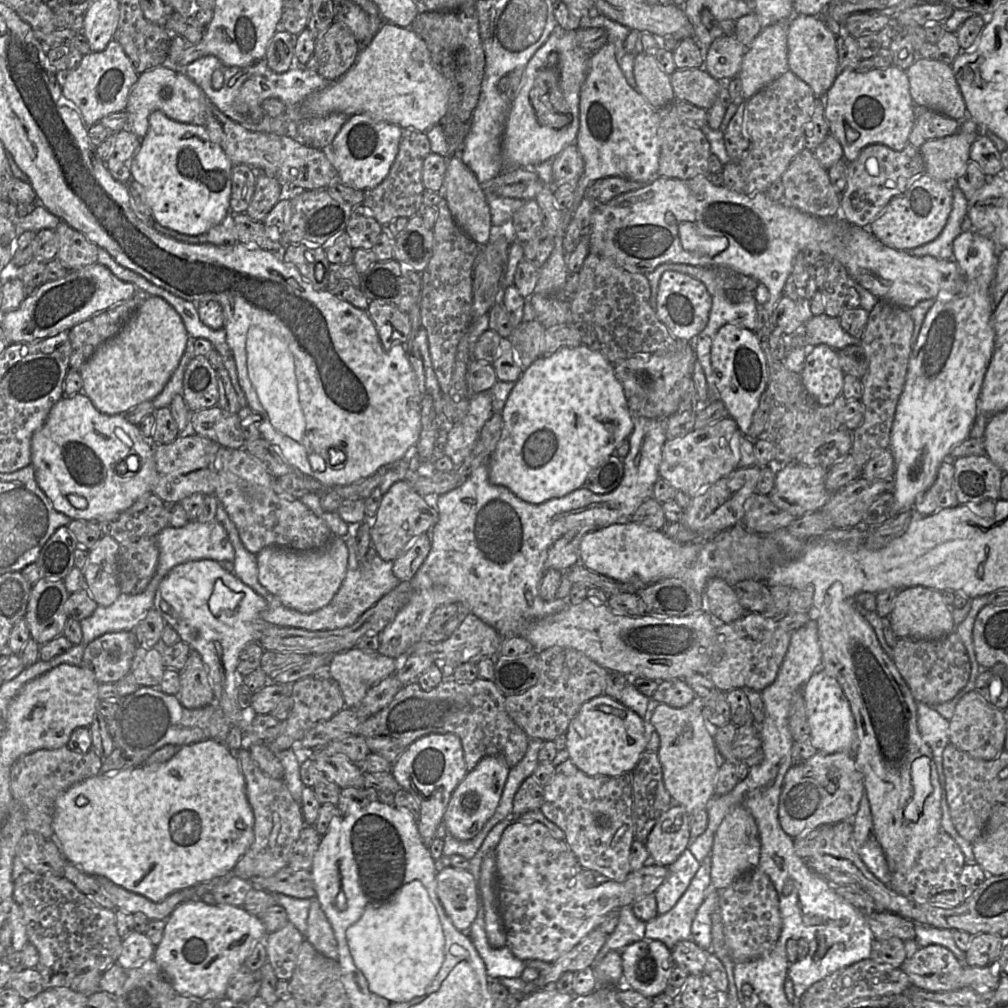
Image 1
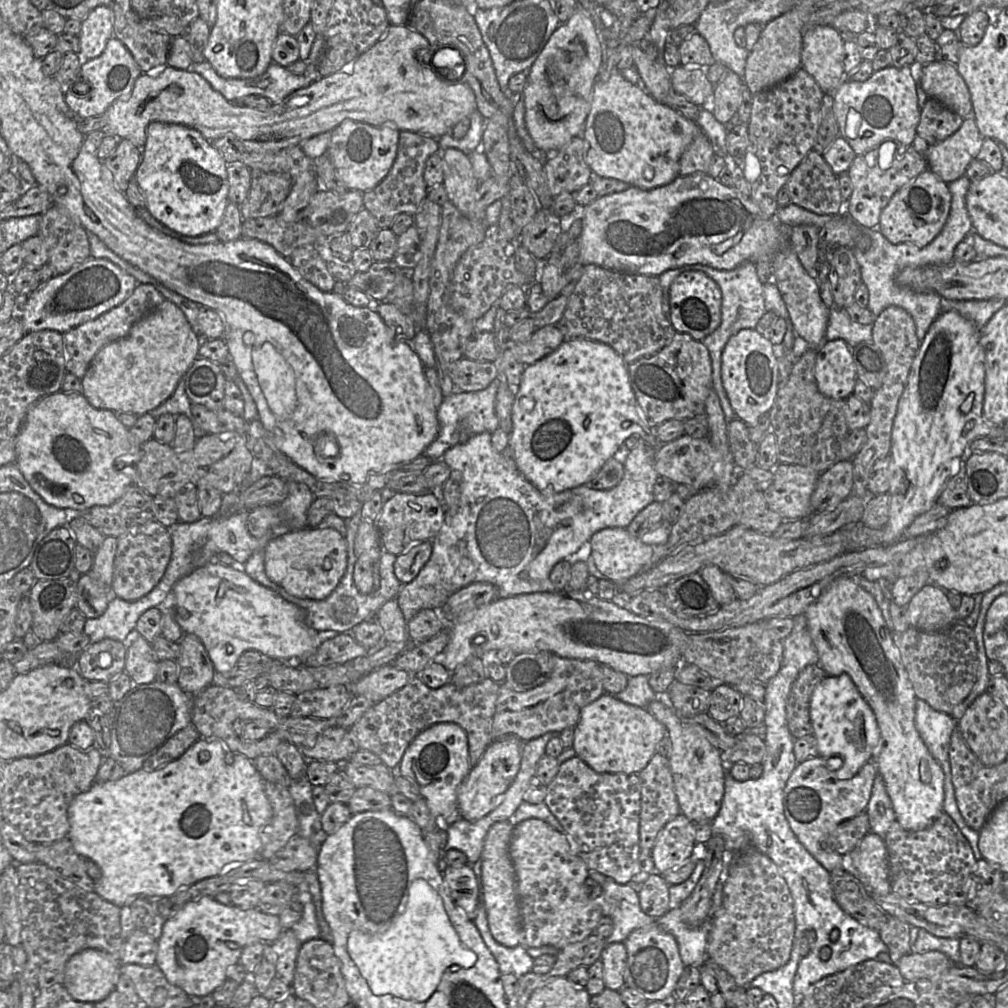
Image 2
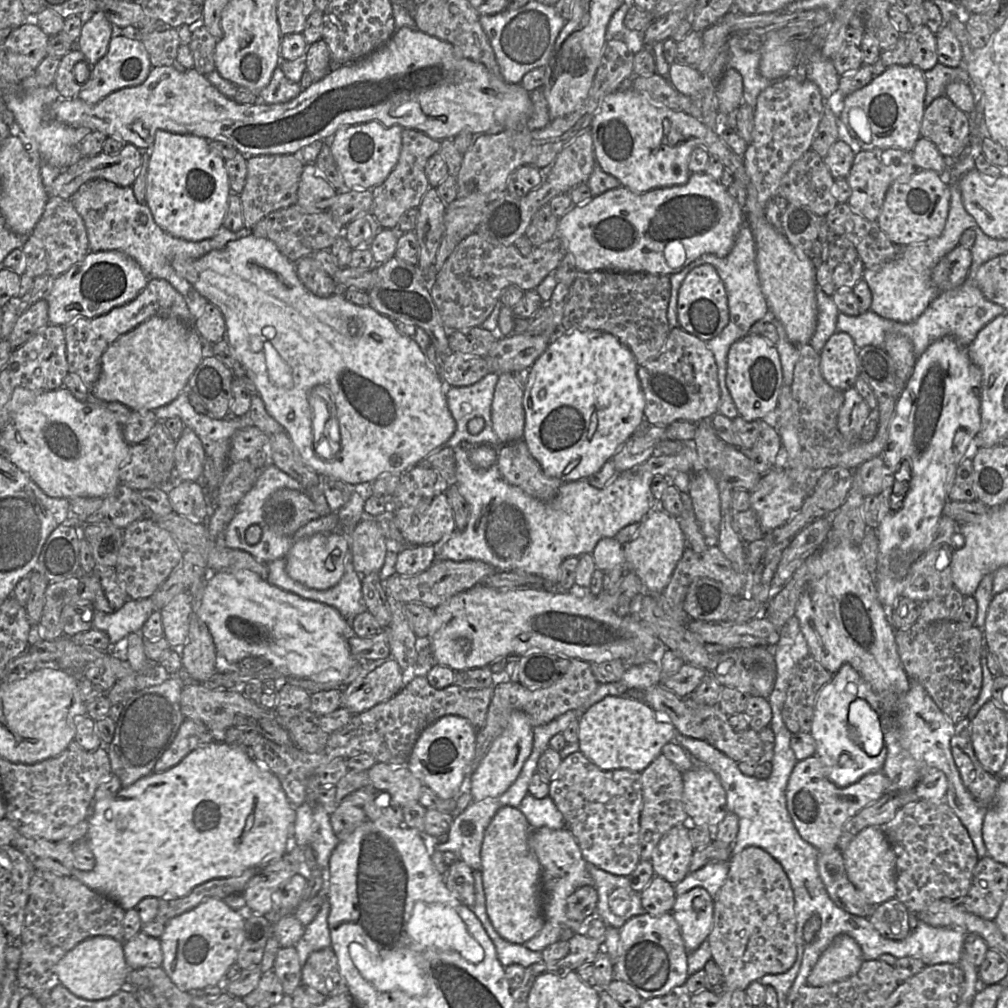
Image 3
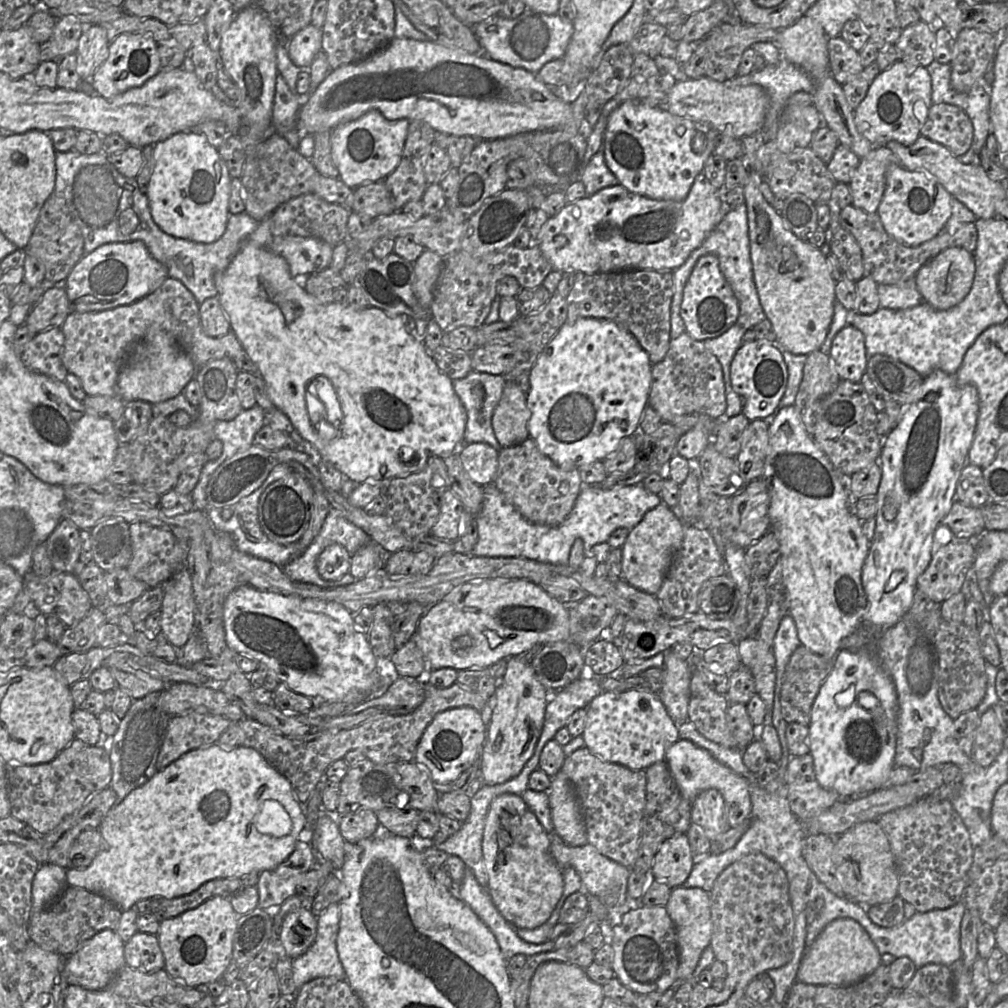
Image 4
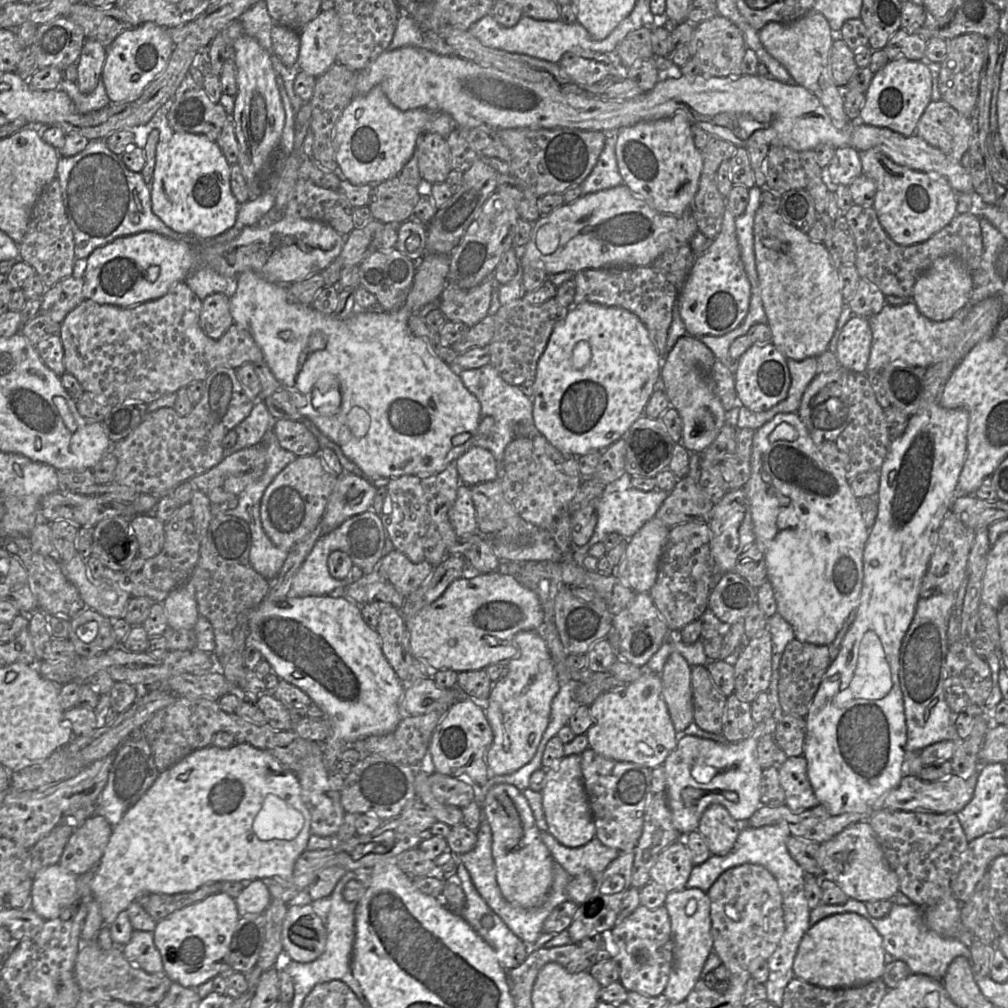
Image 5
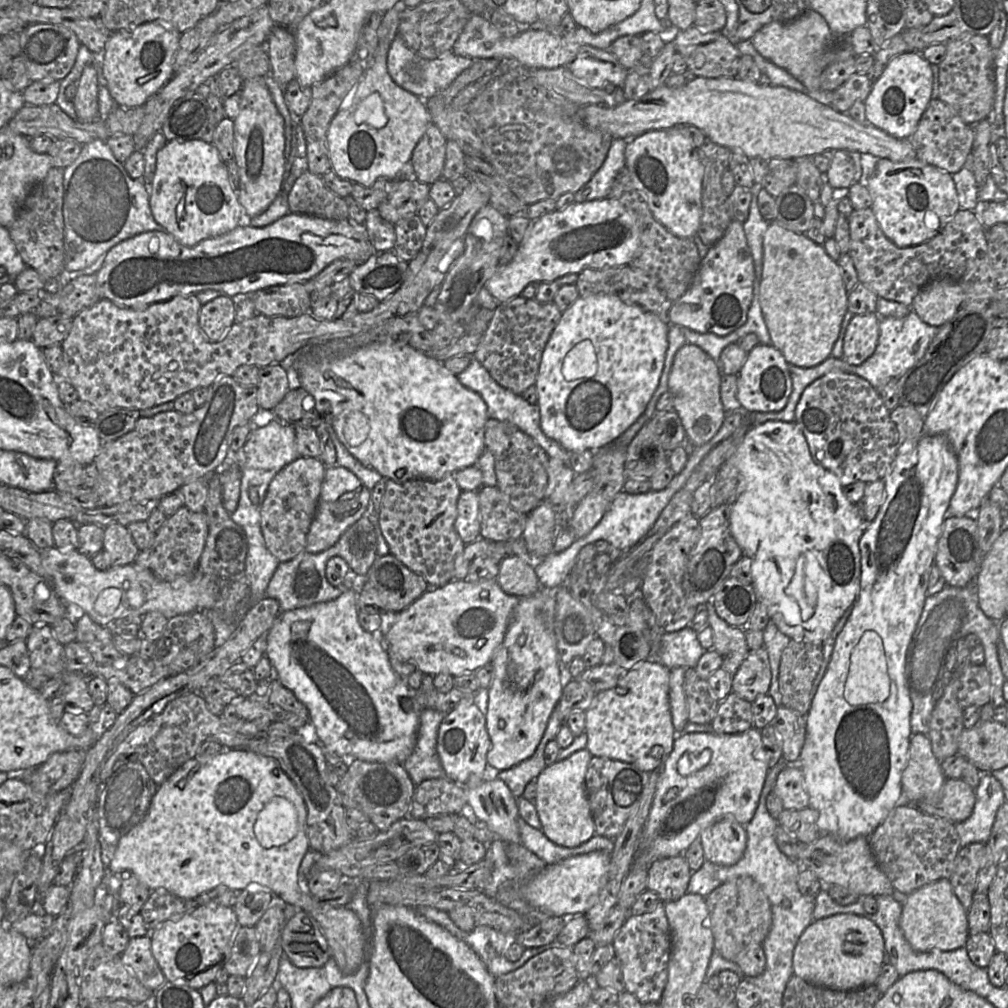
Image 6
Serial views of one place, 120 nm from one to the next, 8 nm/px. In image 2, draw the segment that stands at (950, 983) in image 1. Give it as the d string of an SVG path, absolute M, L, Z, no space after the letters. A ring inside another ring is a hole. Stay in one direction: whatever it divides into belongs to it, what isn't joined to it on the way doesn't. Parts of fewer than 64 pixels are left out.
M939 951L909 953L897 963L906 982L931 978L948 970L953 965L955 964Z

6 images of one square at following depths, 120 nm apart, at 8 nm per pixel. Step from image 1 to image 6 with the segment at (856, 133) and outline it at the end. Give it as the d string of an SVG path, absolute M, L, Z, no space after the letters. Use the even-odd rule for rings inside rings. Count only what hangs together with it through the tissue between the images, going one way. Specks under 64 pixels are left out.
M908 51L893 58L865 100L866 119L877 128L899 139L910 139L932 99L931 63L920 52Z

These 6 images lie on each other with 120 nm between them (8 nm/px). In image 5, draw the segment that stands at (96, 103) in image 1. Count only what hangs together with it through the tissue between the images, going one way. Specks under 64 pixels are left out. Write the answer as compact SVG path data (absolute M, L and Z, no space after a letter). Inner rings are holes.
M154 22L143 23L118 35L111 45L106 48L106 60L101 74L101 80L105 85L110 102L119 104L138 99L144 89L165 69L174 47L175 44L167 29Z

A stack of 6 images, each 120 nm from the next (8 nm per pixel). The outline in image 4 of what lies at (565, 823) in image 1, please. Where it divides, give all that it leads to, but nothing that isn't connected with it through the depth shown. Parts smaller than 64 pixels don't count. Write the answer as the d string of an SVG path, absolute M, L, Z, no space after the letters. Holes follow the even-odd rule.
M587 747L579 748L566 757L560 771L567 776L575 789L588 843L610 860L633 868L638 854L646 803L646 771L606 762L591 753Z

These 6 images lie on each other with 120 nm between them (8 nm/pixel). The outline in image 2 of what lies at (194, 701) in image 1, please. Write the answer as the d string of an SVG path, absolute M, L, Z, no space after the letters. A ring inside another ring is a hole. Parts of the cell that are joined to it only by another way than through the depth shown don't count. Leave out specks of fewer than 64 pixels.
M184 634L179 644L177 684L184 692L196 695L212 684L215 669L199 637Z

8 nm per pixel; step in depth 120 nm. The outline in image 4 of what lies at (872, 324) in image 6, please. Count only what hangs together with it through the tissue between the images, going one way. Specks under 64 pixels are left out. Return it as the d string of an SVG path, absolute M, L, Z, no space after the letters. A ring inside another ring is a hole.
M847 324L833 338L829 358L840 380L861 381L867 366L864 334Z

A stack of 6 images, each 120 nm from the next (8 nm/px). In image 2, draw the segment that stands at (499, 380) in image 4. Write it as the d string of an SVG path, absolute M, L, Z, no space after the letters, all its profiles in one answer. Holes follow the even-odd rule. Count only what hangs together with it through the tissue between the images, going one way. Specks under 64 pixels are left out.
M496 377L485 389L475 392L454 391L444 397L437 409L439 432L435 440L428 446L424 455L436 461L442 459L445 452L459 443L461 430L468 431L469 437L489 432L493 433L499 428L499 418L495 411L496 394L499 388L499 378Z

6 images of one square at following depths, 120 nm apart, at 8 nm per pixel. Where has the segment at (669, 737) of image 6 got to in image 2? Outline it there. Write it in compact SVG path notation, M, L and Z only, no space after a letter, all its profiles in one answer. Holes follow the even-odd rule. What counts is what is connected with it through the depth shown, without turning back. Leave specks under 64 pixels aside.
M604 692L581 710L574 727L572 748L575 756L598 773L638 774L647 766L665 735L665 726L647 708L624 703Z

